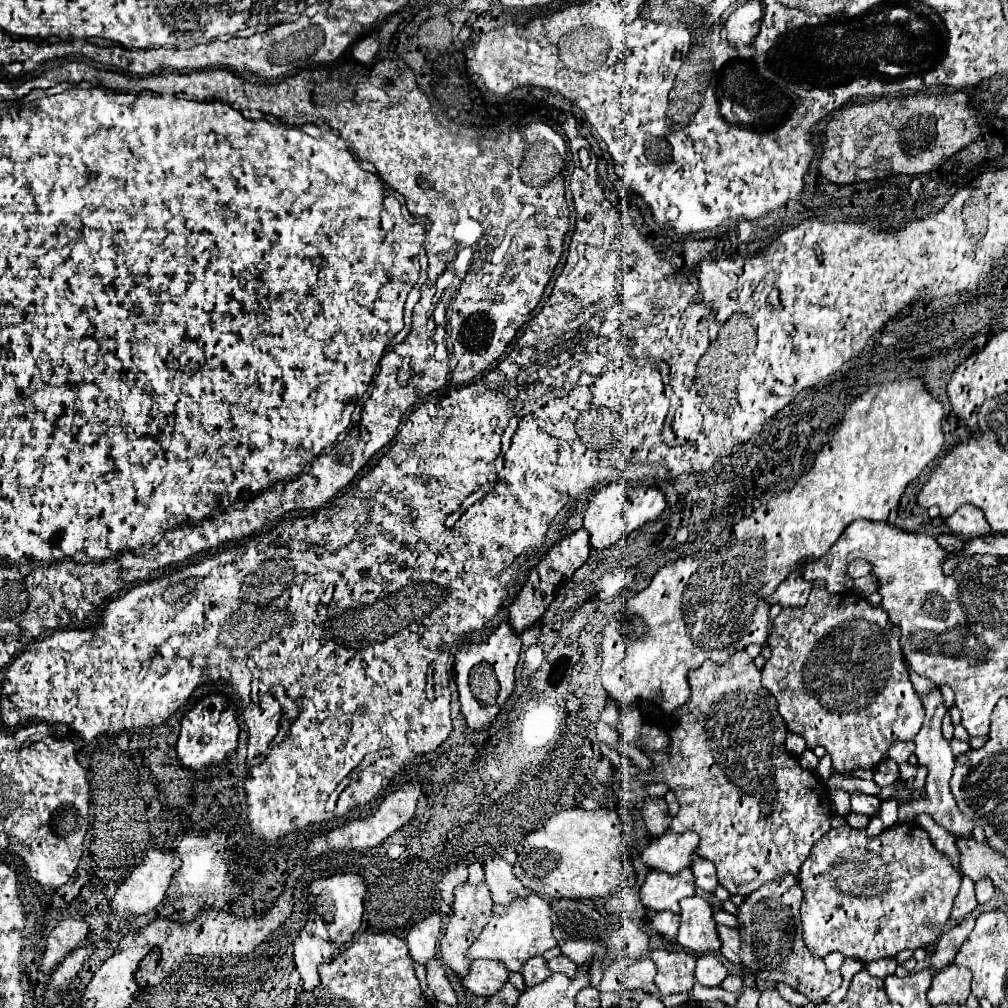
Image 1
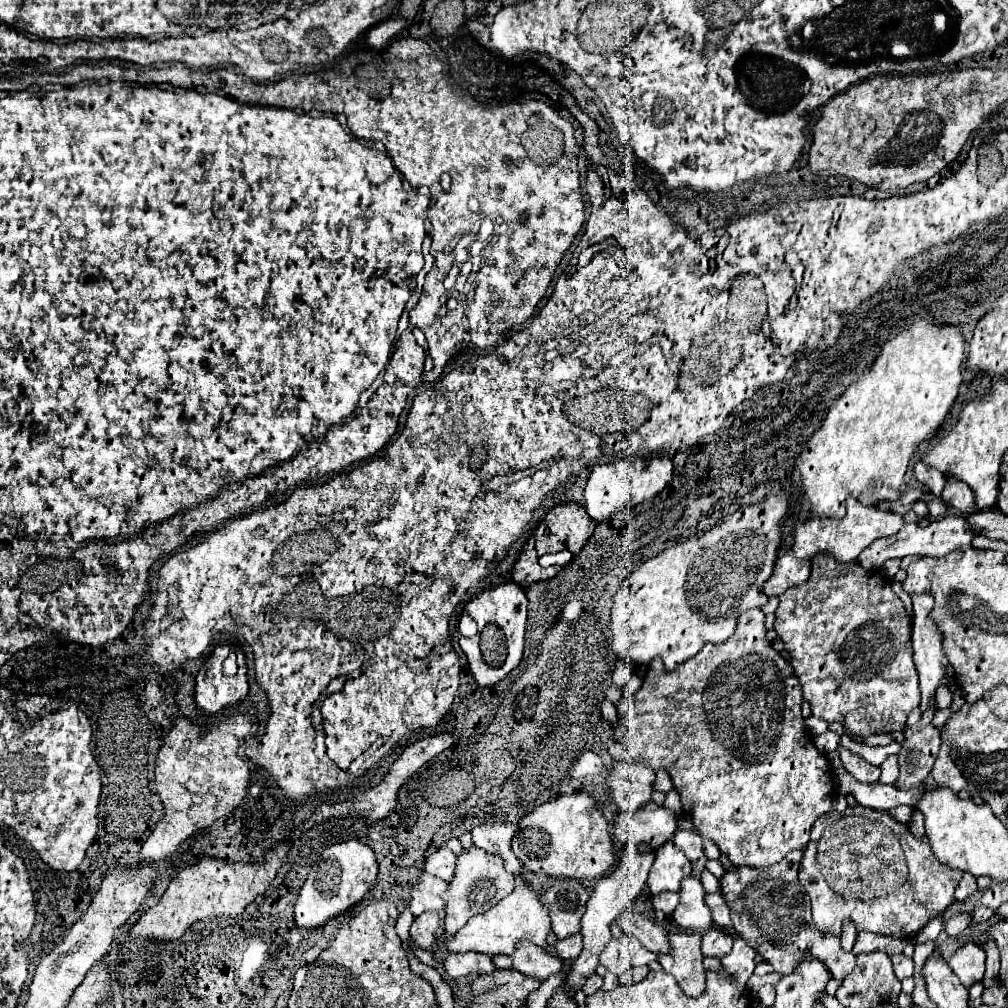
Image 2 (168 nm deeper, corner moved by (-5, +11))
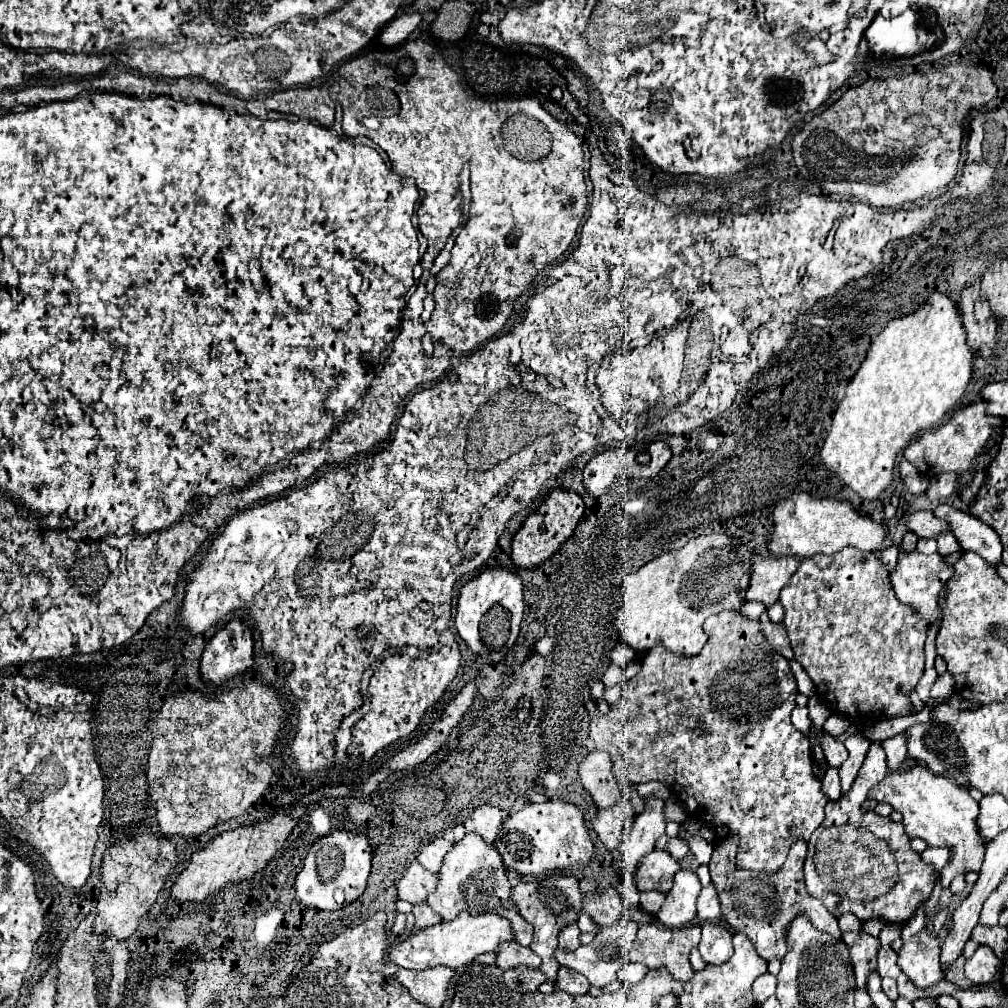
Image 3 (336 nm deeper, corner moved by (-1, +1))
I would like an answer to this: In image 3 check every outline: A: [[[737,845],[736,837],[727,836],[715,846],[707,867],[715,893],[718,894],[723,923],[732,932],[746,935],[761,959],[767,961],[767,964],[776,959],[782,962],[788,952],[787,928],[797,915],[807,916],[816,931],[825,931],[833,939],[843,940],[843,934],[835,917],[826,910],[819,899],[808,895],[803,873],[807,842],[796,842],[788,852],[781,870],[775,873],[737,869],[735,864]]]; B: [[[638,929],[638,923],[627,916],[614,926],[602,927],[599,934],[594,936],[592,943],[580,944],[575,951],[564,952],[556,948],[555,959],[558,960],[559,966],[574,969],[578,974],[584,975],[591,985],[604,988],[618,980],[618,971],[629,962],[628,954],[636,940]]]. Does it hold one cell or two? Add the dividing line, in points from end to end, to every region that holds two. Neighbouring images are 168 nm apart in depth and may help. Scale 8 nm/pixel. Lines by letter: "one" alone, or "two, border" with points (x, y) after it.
A: one
B: one

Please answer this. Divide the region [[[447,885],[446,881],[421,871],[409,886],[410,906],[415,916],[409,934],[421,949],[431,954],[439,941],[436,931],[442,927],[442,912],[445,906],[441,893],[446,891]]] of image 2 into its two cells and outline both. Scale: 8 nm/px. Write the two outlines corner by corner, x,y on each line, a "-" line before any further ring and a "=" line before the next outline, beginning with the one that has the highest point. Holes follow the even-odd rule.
421,871
419,876
411,882
410,906
415,917
425,912
443,912
445,901
441,898
441,893
446,891
448,883
440,880
434,875
=
425,912
419,914
419,917
414,917
409,934
421,949
433,954
435,944
439,941
436,931
440,927
442,927
442,913

